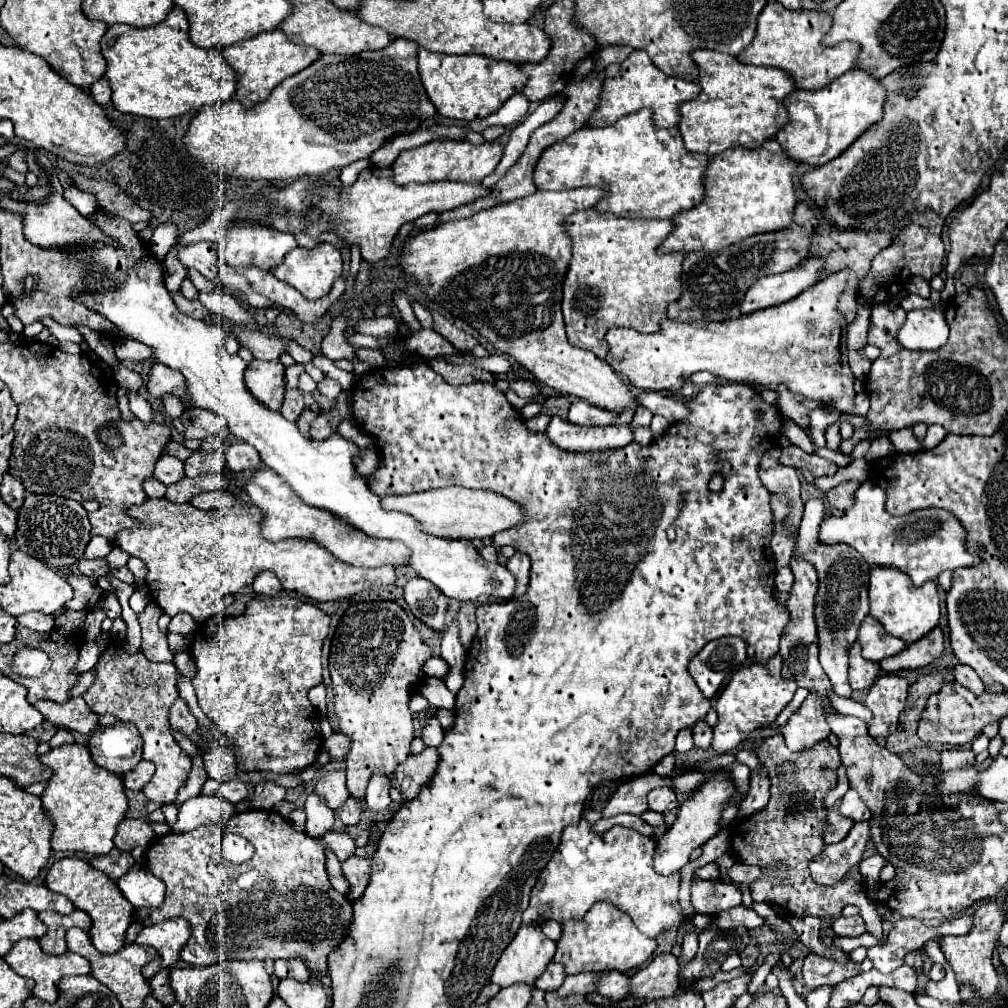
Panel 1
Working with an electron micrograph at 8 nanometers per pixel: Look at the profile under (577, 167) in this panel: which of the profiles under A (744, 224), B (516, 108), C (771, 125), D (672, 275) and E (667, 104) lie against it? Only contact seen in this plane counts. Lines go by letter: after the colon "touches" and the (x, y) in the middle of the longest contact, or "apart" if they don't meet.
A: touches (705, 192)
B: apart
C: touches (686, 147)
D: touches (631, 216)
E: touches (638, 111)

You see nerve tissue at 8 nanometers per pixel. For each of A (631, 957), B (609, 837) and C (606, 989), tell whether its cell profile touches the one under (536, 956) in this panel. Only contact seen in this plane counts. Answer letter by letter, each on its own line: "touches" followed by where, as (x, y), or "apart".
A: touches (555, 950)
B: touches (531, 923)
C: apart

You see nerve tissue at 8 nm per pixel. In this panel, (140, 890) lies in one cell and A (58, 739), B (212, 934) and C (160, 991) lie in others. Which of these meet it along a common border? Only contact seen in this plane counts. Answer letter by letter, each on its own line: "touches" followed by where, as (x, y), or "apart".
A: apart
B: touches (163, 883)
C: apart

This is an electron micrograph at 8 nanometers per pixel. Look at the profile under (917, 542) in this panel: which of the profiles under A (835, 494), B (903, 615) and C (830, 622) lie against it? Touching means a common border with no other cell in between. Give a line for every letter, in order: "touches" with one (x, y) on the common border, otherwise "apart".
A: touches (853, 502)
B: touches (905, 573)
C: touches (841, 542)

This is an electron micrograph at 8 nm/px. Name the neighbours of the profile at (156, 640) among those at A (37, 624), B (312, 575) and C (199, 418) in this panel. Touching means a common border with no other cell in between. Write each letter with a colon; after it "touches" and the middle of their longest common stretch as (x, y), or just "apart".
A: apart
B: touches (157, 605)
C: apart

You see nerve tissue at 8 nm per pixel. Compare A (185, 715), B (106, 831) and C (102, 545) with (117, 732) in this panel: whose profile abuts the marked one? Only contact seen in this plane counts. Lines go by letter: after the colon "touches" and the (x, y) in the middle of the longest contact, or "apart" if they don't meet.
A: apart
B: touches (100, 765)
C: apart

